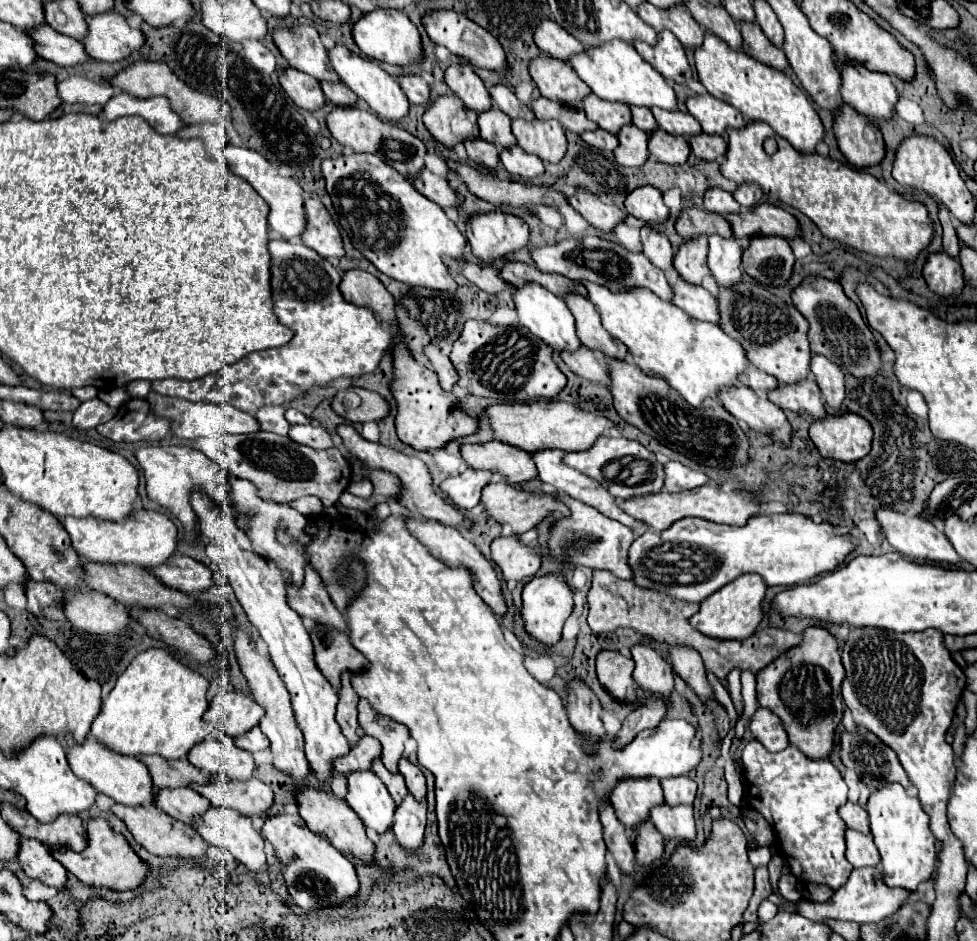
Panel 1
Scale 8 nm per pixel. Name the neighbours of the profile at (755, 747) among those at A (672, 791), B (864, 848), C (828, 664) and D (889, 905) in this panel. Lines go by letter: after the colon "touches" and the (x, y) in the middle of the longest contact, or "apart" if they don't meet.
A: apart
B: touches (844, 849)
C: touches (805, 754)
D: touches (847, 879)

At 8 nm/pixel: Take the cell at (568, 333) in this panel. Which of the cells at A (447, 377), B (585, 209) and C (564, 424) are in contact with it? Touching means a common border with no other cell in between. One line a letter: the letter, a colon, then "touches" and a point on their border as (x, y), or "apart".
A: apart
B: apart
C: apart

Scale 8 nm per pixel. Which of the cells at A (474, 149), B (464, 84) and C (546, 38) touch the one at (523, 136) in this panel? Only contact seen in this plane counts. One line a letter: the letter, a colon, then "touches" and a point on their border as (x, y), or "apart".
A: apart
B: apart
C: apart

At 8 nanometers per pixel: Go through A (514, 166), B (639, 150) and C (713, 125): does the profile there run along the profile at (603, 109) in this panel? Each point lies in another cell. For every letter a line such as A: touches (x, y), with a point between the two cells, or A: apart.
A: apart
B: touches (622, 127)
C: apart

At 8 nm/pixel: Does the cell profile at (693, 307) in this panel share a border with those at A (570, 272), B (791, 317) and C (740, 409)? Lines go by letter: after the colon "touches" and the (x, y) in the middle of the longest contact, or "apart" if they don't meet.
A: touches (672, 292)
B: touches (718, 309)
C: apart

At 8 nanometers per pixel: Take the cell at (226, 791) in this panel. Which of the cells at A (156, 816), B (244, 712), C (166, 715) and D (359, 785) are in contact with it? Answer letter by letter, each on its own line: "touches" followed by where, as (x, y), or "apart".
A: apart
B: apart
C: apart
D: apart

